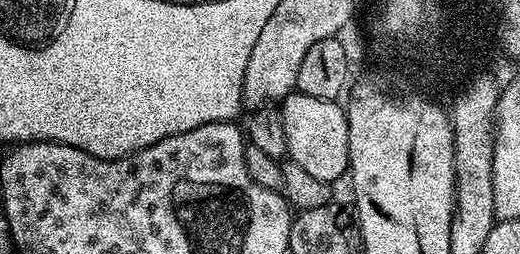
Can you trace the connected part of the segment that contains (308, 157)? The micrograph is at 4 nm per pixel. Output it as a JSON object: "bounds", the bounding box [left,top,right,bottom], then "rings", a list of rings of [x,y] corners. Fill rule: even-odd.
{"bounds":[280,91,349,182],"rings":[[[292,91],[280,101],[283,130],[287,133],[287,156],[294,165],[311,174],[311,177],[336,182],[349,170],[349,118],[337,100],[311,98],[299,91]]]}

